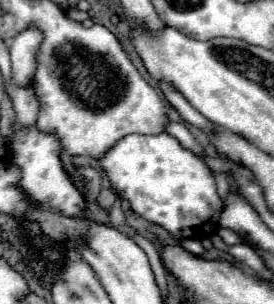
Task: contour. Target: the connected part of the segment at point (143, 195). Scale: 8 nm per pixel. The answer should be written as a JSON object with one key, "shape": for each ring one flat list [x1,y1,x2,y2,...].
{"shape":[[166,132,146,134,146,136,128,134,100,158,100,164,102,164,104,172,108,174,116,192,130,202,132,210,136,214,144,216,146,220,162,226,172,236,202,240,218,230,218,220,220,220,220,212,222,212,224,204,216,192,214,174,210,172,210,168,204,164,204,160,200,156,182,148,182,144,174,136,170,136]]}

